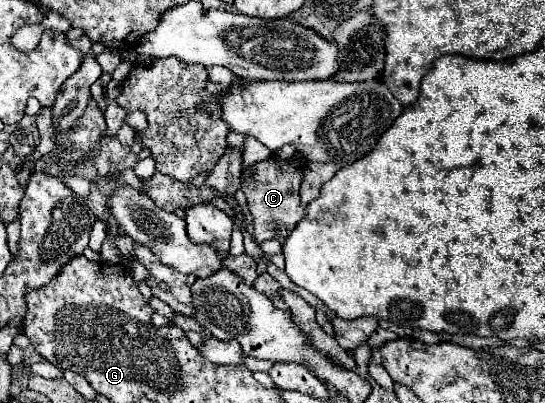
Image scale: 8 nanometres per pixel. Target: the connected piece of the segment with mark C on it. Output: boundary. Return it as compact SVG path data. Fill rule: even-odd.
M270 157L266 161L260 161L254 165L254 181L242 177L242 191L248 201L248 209L254 217L254 239L256 243L262 243L266 239L278 239L286 241L290 229L304 217L304 209L300 205L300 179L302 179L302 169L304 161L292 157L292 159L276 159Z

